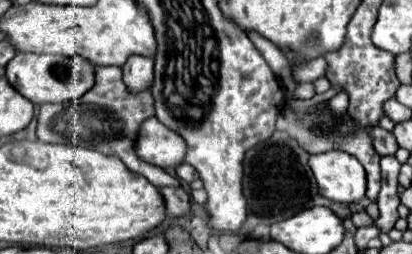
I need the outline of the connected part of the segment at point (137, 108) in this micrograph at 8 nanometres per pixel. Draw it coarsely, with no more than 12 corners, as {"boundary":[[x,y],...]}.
{"boundary":[[95,67],[81,99],[41,105],[37,137],[119,157],[157,187],[181,187],[135,153],[155,115],[121,67]]}

